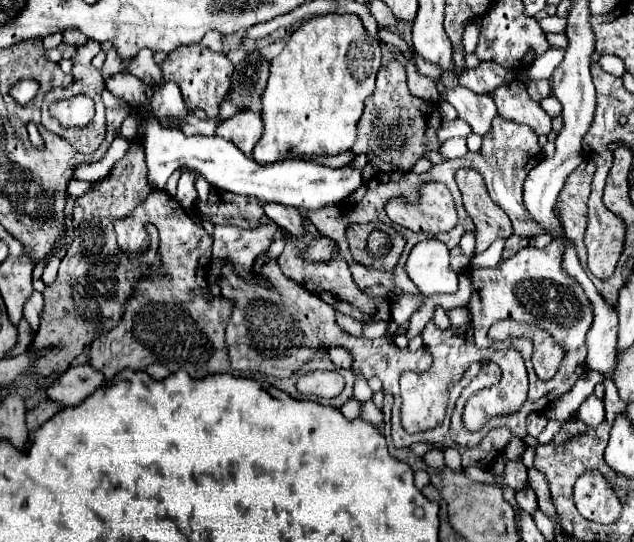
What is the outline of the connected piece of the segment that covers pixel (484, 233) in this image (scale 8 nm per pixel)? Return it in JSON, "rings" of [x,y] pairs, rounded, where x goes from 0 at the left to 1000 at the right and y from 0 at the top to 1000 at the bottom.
{"rings":[[[727,308],[718,319],[718,330],[730,360],[730,378],[752,419],[749,467],[762,467],[781,441],[806,437],[809,434],[806,404],[793,393],[793,386],[787,386],[787,378],[774,371],[759,319],[749,312]]]}

